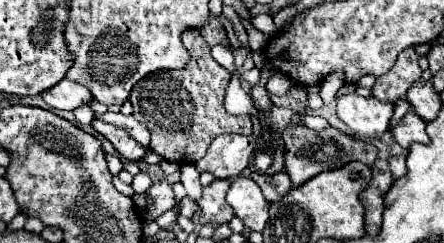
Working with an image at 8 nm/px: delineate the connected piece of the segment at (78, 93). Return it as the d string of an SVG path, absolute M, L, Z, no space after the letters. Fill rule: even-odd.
M68 78L58 82L54 88L46 90L42 98L54 110L76 110L78 106L94 100L94 96L90 96L90 90L86 90L86 86L76 84Z

